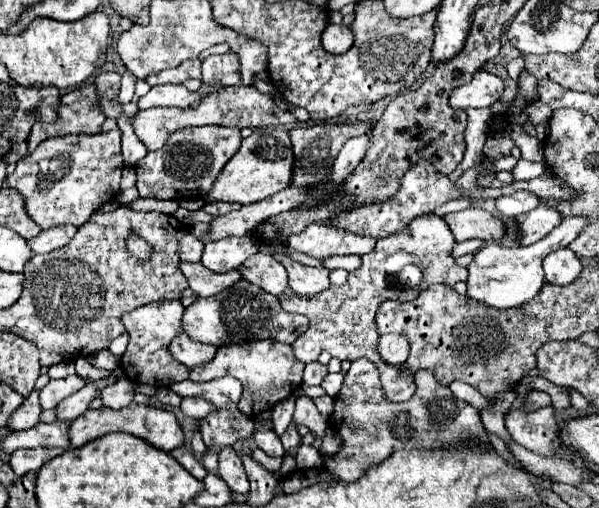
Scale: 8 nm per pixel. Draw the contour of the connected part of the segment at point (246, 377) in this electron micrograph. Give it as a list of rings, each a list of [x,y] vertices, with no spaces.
[[[263,339],[263,341],[253,341],[253,343],[219,347],[213,361],[205,363],[205,367],[191,369],[189,379],[203,383],[203,381],[211,381],[211,379],[223,377],[223,375],[231,375],[241,381],[243,395],[239,399],[239,409],[245,415],[255,417],[263,411],[273,409],[279,401],[293,395],[293,391],[301,385],[303,363],[293,355],[291,345],[285,345],[285,343],[279,343],[273,339]]]

